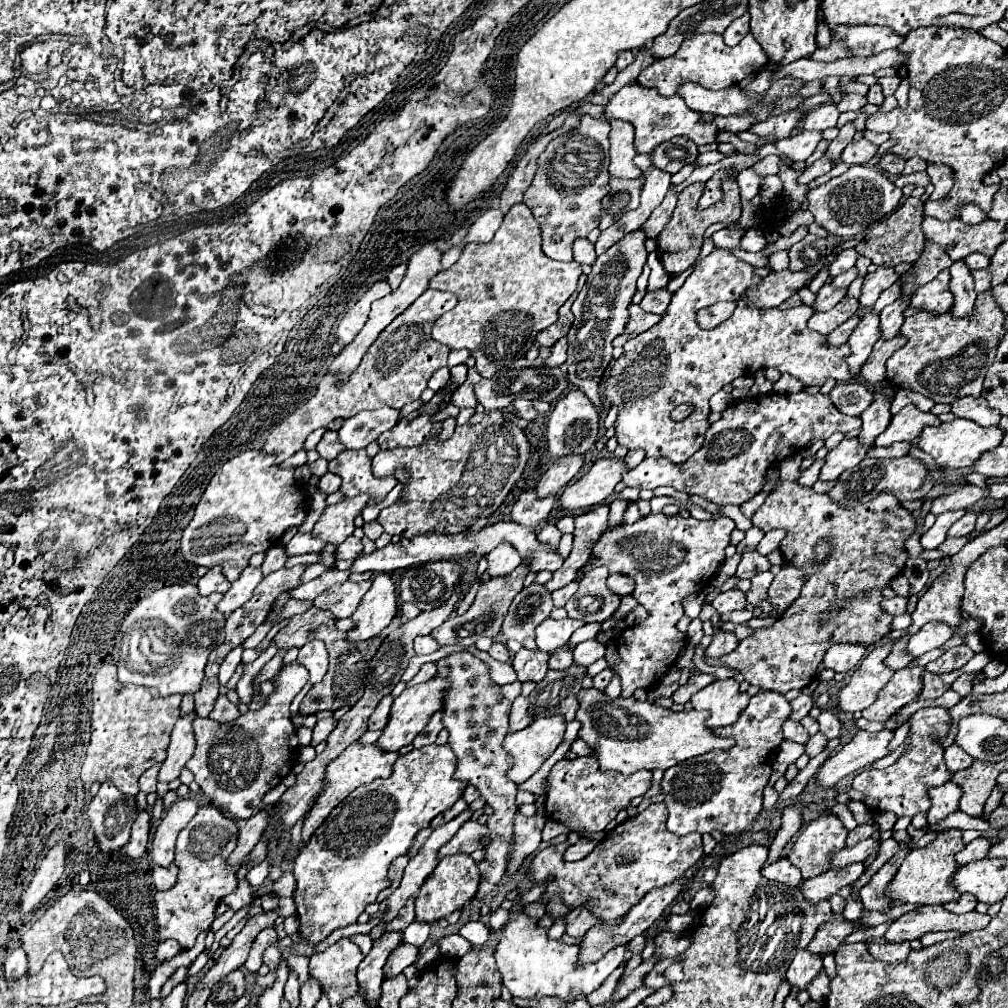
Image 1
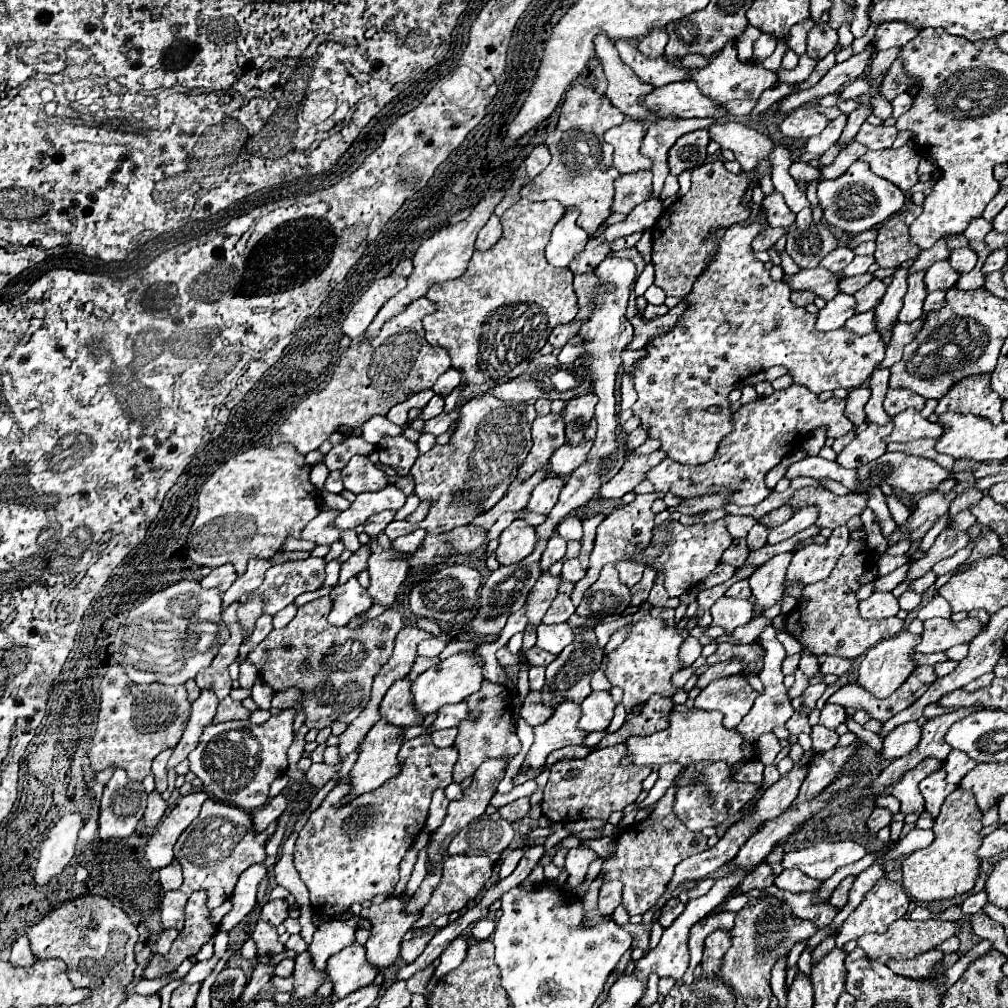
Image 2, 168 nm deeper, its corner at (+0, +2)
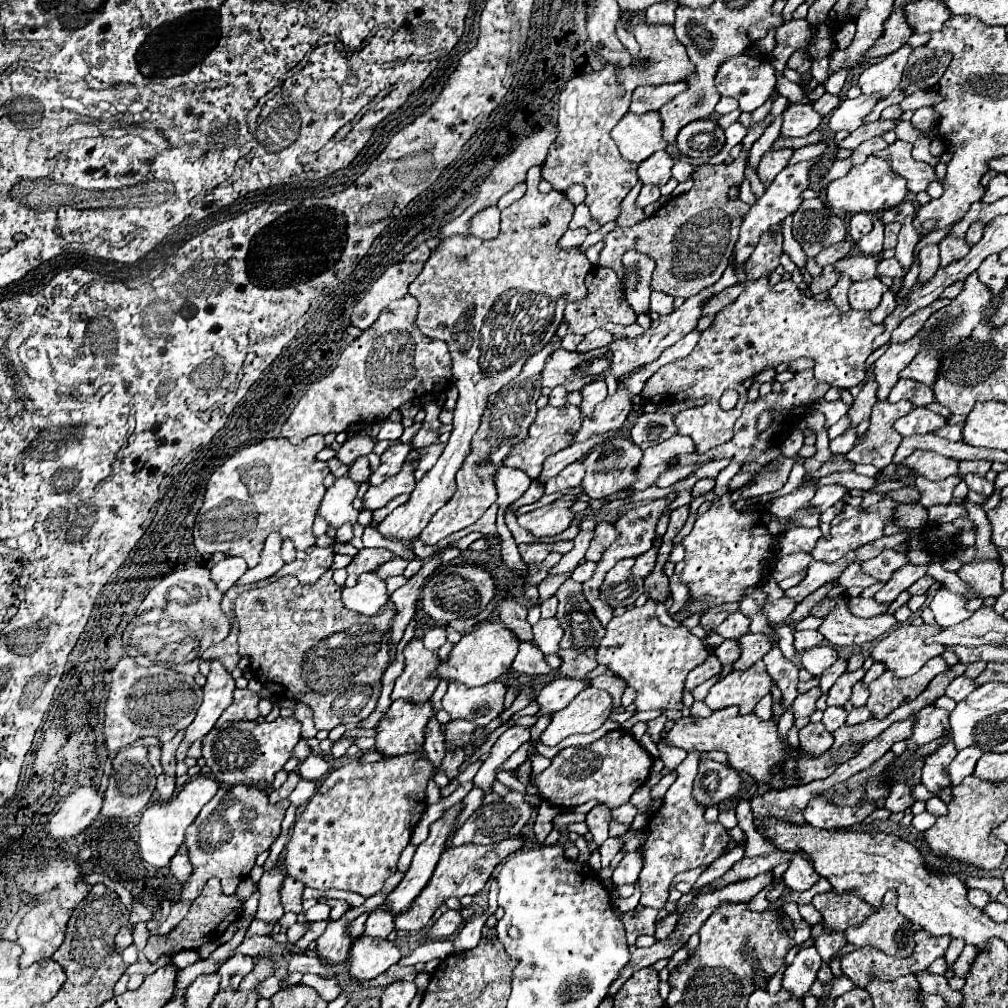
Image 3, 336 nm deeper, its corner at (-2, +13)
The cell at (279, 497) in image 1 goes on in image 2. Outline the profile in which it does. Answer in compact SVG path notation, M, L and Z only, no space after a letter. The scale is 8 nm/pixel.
M282 443L278 447L254 447L230 457L210 475L198 495L198 517L188 533L190 559L196 565L206 565L212 569L230 563L238 575L246 571L246 563L252 557L270 559L280 551L280 545L288 535L300 537L300 531L308 525L308 521L320 513L316 507L318 491L310 483L308 473L310 465L304 463L304 455L296 453L294 445L288 443Z

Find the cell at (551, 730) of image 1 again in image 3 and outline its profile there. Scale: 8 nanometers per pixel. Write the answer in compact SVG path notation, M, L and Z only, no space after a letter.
M594 686L578 694L564 710L552 714L550 726L542 732L540 742L556 746L572 734L588 734L598 730L612 712L612 696Z

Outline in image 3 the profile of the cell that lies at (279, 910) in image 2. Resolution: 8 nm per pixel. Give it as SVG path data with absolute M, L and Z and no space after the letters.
M286 878L284 880L284 886L280 890L280 900L282 900L282 906L286 912L296 912L300 914L302 912L302 892L304 892L304 884L296 878Z

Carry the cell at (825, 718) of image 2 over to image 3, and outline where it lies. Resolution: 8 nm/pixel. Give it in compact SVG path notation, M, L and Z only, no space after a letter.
M858 668L854 672L844 672L828 692L828 706L844 706L846 700L850 700L852 696L852 686L858 680L862 680L864 674L866 674L864 668Z

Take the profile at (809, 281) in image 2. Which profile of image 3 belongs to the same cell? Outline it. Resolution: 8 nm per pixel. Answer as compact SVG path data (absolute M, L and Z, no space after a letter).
M856 254L856 256L846 256L842 260L836 262L836 270L838 274L844 274L844 276L850 276L854 282L856 280L870 280L874 276L878 276L876 272L876 266L882 258L880 256L864 256L864 254Z

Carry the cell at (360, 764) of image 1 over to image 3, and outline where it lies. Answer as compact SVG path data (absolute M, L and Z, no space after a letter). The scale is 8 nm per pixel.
M394 700L378 724L376 750L384 756L400 756L422 750L426 724L432 716L434 706L430 700L424 704Z

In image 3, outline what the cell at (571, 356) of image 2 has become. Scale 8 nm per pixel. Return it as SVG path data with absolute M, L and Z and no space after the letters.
M598 328L598 330L584 336L584 342L578 344L578 352L590 352L590 350L596 350L596 348L604 348L612 342L614 342L614 336L608 334L606 330Z

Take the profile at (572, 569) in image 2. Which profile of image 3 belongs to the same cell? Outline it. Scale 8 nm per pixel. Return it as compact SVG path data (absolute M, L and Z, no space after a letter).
M594 562L580 564L580 566L572 572L572 578L574 578L574 580L578 580L578 582L586 582L586 580L590 580L590 578L592 578L594 570L596 570L596 564L594 564Z

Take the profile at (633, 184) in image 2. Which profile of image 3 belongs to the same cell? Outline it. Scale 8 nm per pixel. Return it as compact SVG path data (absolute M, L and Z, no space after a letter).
M660 150L658 154L654 154L648 160L640 162L638 176L644 184L664 186L672 178L672 172L670 172L672 166L674 166L674 158L666 150Z

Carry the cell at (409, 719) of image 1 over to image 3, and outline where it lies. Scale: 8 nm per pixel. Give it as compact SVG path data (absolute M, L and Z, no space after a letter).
M486 622L480 624L480 628L474 628L470 634L464 634L464 638L454 646L450 658L446 664L440 664L436 674L442 680L460 680L466 686L482 686L488 682L498 680L502 674L506 674L512 666L512 660L518 654L520 640L512 630L506 630L500 622Z

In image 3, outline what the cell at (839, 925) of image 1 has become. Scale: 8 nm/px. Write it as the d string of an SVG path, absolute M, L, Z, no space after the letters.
M842 976L842 978L834 978L828 986L824 986L824 990L826 990L826 994L830 996L830 1000L834 1000L834 998L838 998L840 994L846 994L846 992L850 992L854 988L854 984L850 982L850 978L846 978L846 976Z

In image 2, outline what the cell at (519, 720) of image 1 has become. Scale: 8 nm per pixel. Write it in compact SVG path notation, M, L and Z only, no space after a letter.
M530 691L528 697L524 699L524 705L522 705L522 709L520 709L520 715L522 715L522 719L524 719L530 727L536 727L536 725L544 723L544 721L552 715L552 709L542 703L540 691Z

